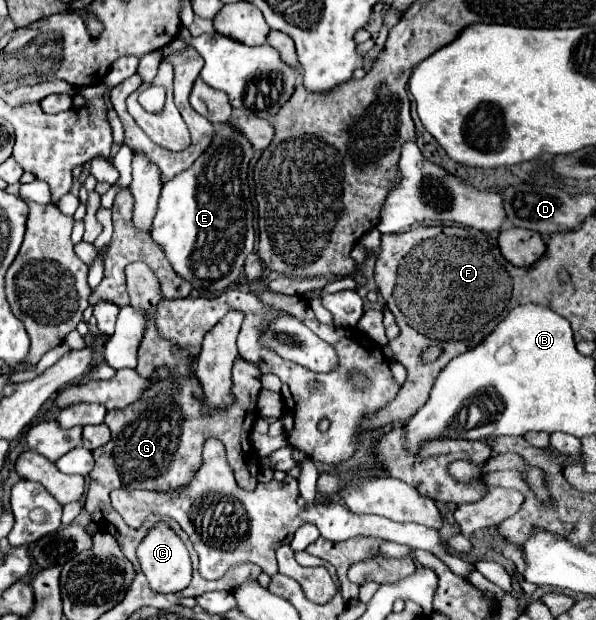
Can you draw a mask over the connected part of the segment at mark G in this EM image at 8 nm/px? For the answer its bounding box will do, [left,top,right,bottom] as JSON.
[85,262,261,568]

